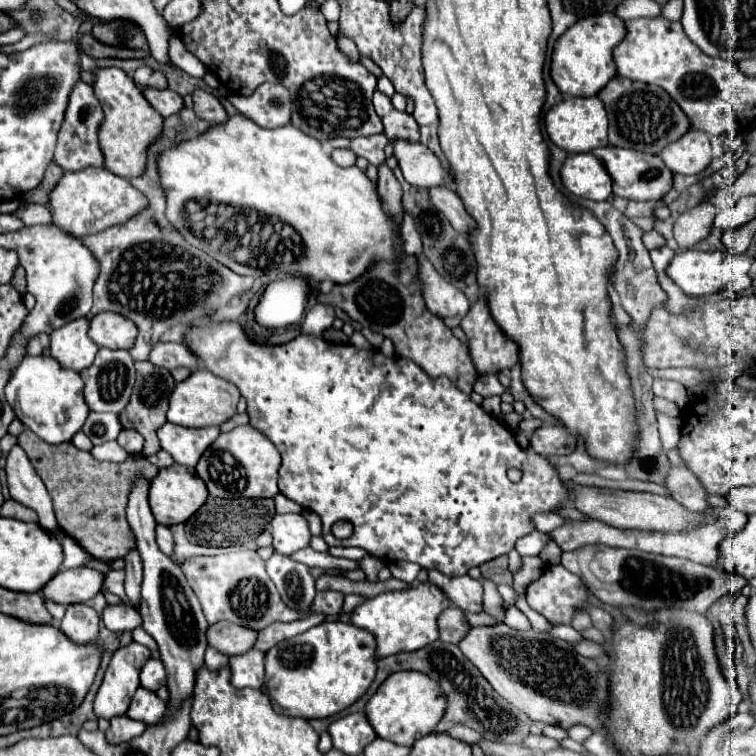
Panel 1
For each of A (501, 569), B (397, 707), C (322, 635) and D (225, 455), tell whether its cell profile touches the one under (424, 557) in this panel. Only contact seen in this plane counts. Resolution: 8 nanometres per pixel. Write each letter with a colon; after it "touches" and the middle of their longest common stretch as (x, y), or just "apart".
A: touches (492, 559)
B: apart
C: apart
D: touches (276, 448)

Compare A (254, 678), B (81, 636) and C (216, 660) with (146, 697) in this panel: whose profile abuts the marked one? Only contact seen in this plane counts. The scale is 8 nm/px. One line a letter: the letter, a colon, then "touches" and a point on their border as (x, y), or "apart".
A: apart
B: apart
C: apart

